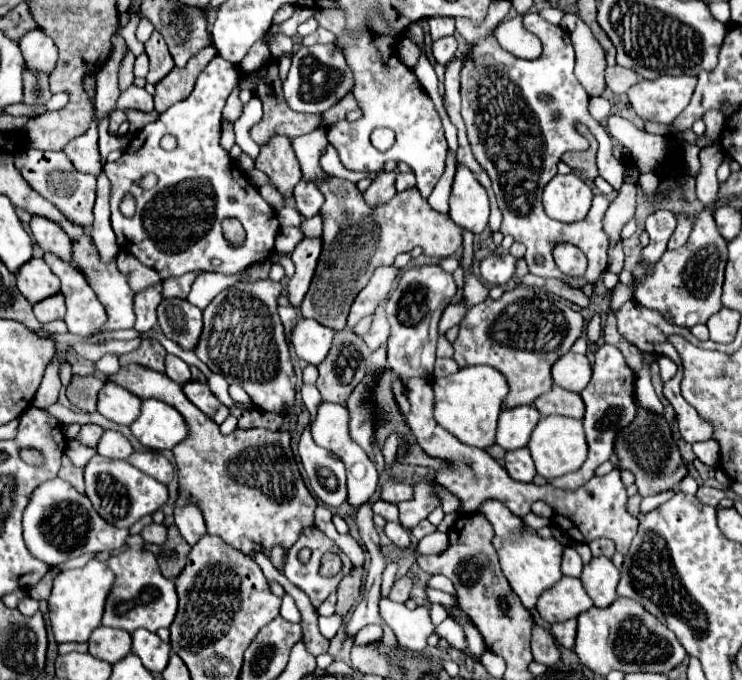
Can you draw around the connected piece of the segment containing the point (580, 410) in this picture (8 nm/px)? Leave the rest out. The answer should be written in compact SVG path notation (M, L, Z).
M553 386L547 394L539 396L535 400L535 408L543 416L561 414L561 416L569 416L569 418L581 420L583 414L585 414L585 406L583 406L581 396L575 394L575 392L567 392L563 388L559 388L559 386Z

